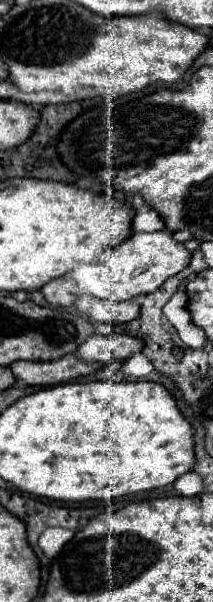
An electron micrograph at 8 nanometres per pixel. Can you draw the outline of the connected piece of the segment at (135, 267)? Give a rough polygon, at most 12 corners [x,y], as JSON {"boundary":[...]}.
{"boundary":[[163,229],[135,233],[63,277],[125,301],[183,271],[191,251]]}

